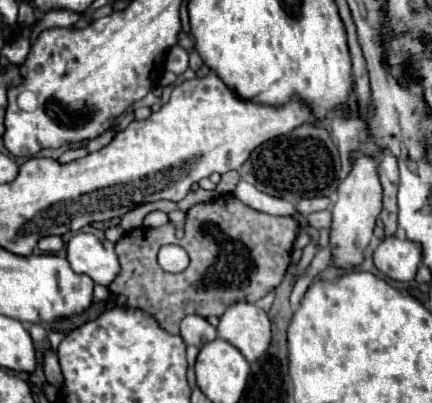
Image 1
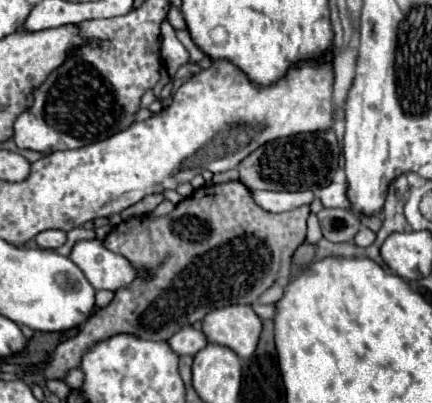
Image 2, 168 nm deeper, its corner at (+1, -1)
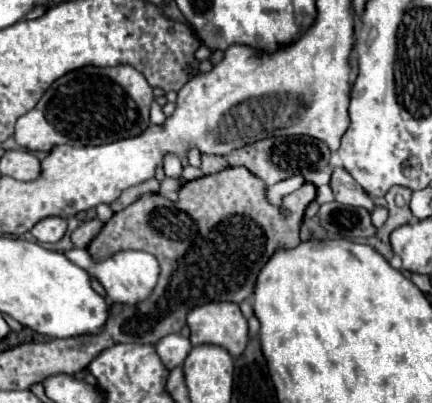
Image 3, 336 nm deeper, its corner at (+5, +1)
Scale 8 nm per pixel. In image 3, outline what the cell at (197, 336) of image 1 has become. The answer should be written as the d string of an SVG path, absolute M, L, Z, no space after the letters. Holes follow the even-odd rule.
M168 334L156 344L156 352L168 370L180 366L186 360L190 350L192 350L192 344L182 334Z

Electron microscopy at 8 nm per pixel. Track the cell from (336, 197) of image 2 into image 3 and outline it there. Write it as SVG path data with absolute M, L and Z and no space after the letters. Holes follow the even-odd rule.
M334 168L330 186L332 186L332 192L334 192L334 200L336 202L346 204L346 206L366 208L368 212L374 210L372 198L354 182L354 178L344 168ZM334 178L338 178L338 182L334 182Z

